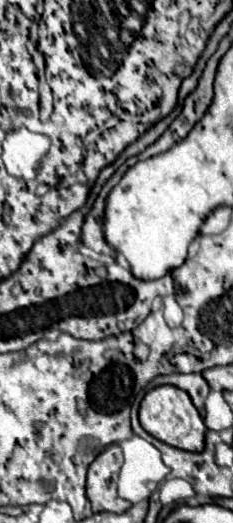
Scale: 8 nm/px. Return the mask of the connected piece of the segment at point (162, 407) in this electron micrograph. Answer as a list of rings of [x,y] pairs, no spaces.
[[[157,386],[149,390],[141,402],[139,408],[139,420],[141,426],[157,440],[187,450],[187,452],[201,452],[205,448],[205,424],[203,418],[199,416],[197,408],[191,404],[191,398],[187,392],[175,388],[175,386]]]

